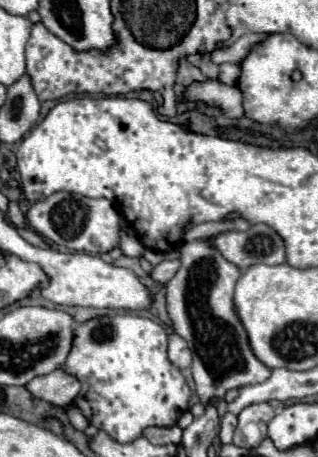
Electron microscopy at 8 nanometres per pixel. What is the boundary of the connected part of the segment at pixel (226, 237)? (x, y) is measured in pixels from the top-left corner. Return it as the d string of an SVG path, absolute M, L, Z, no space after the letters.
M252 225L244 233L214 235L212 245L238 269L248 269L256 263L280 265L286 261L284 243L274 229L268 229L268 225Z

